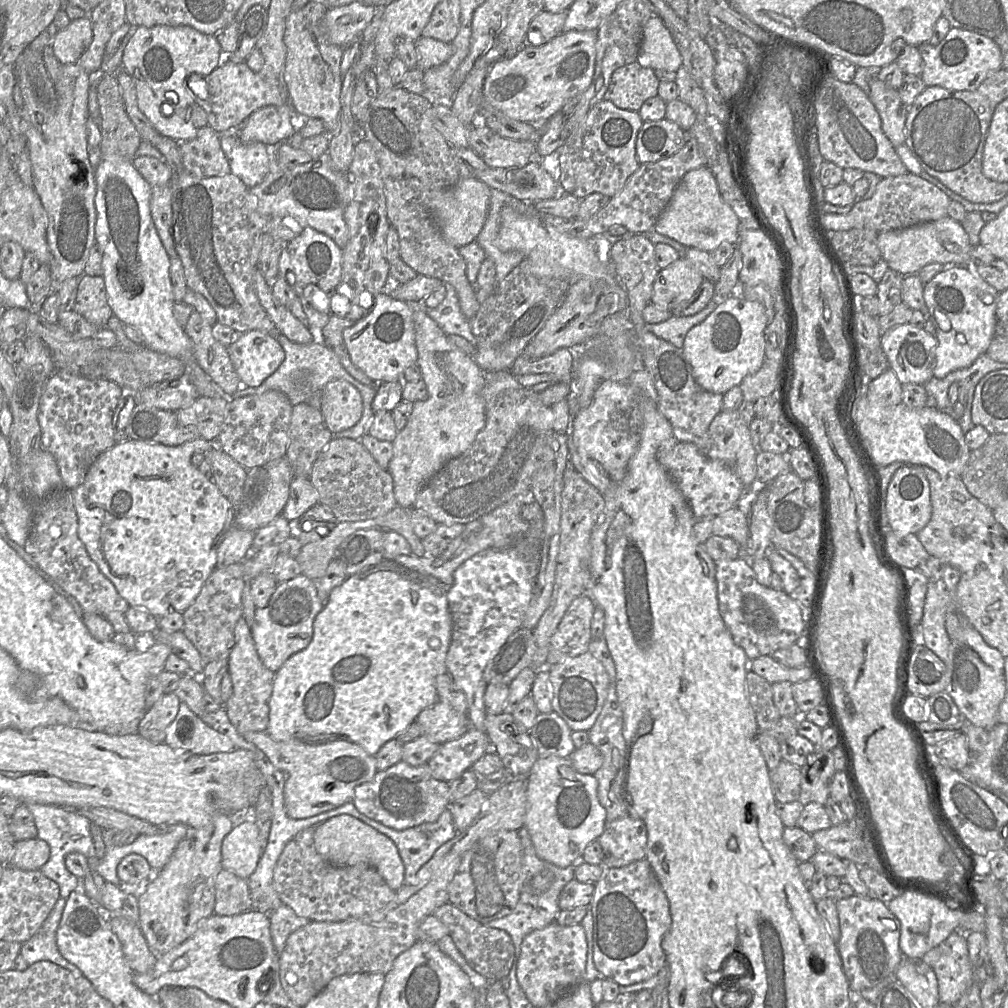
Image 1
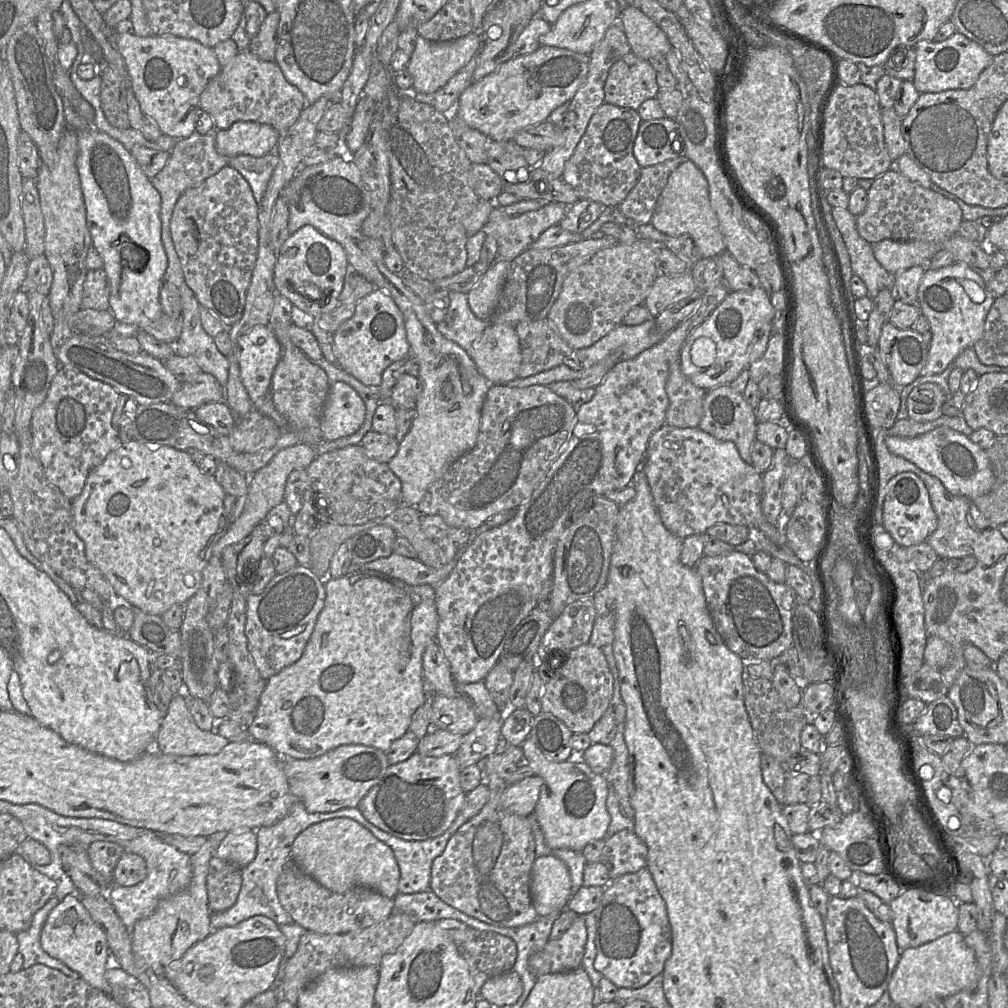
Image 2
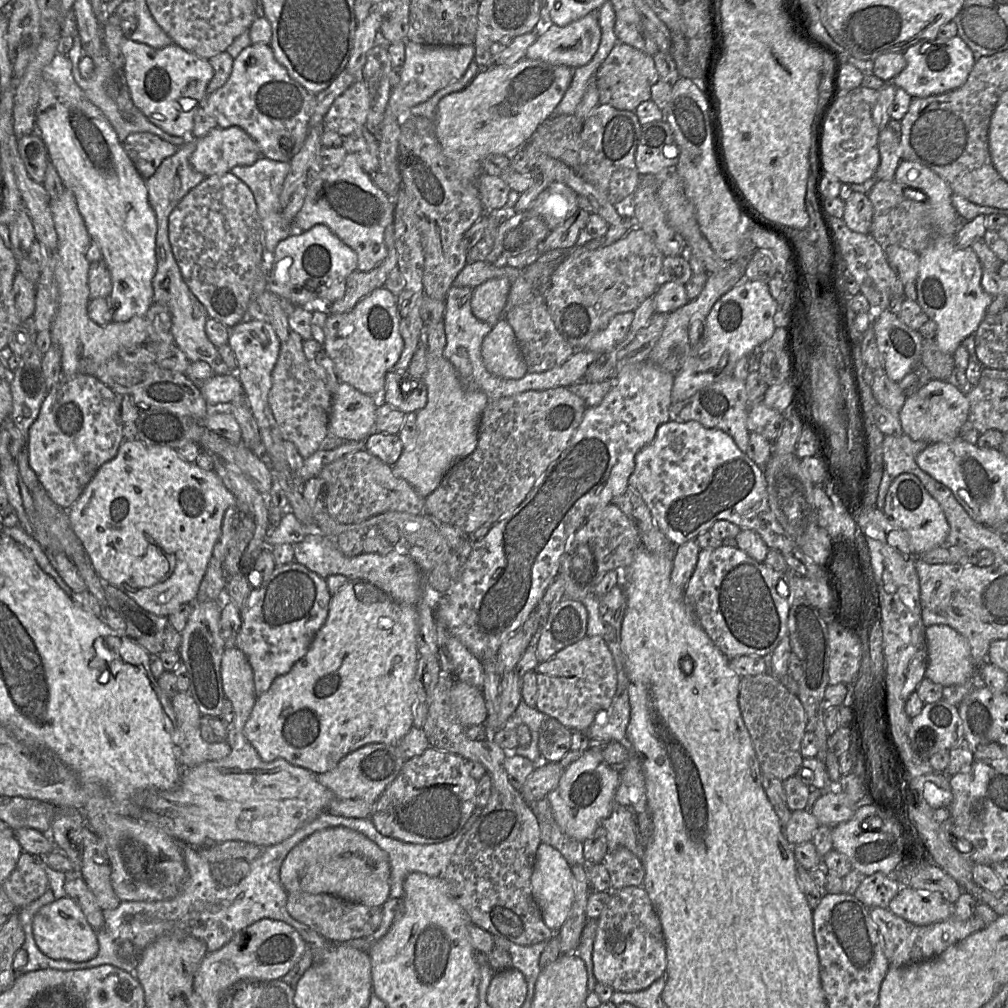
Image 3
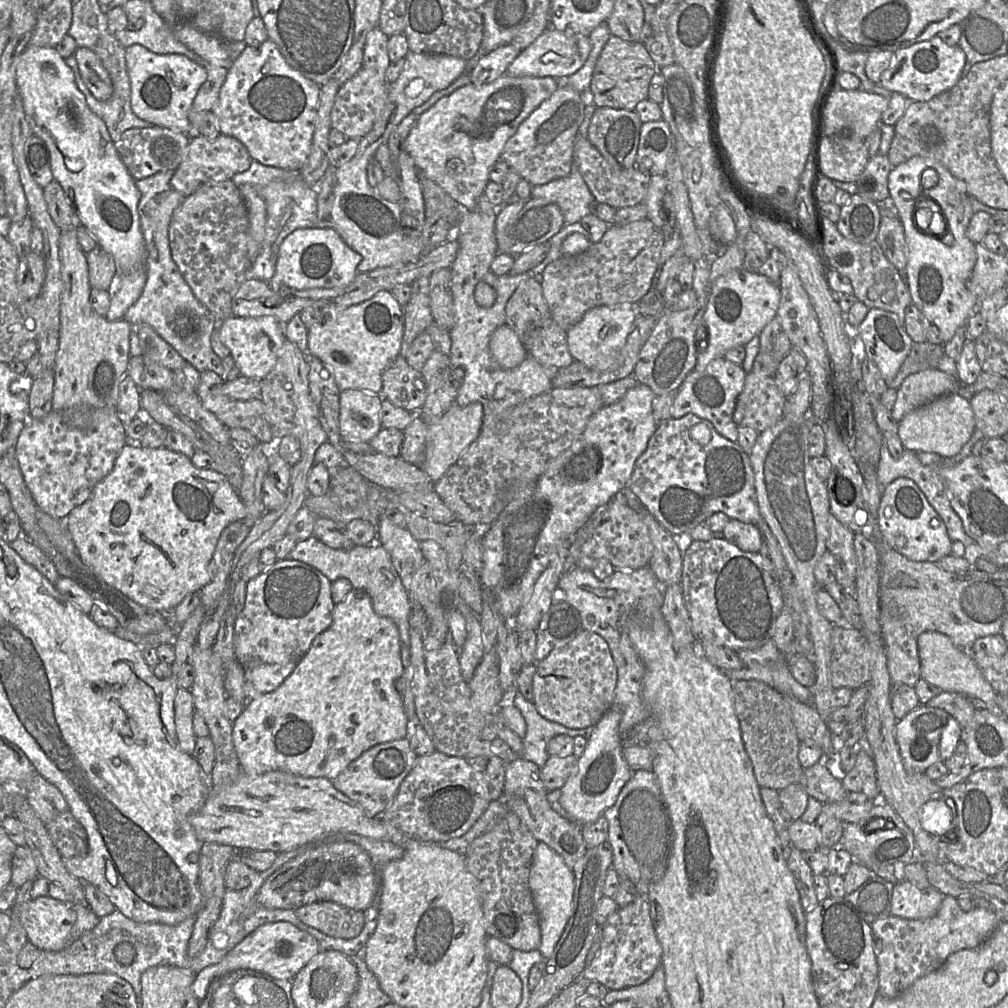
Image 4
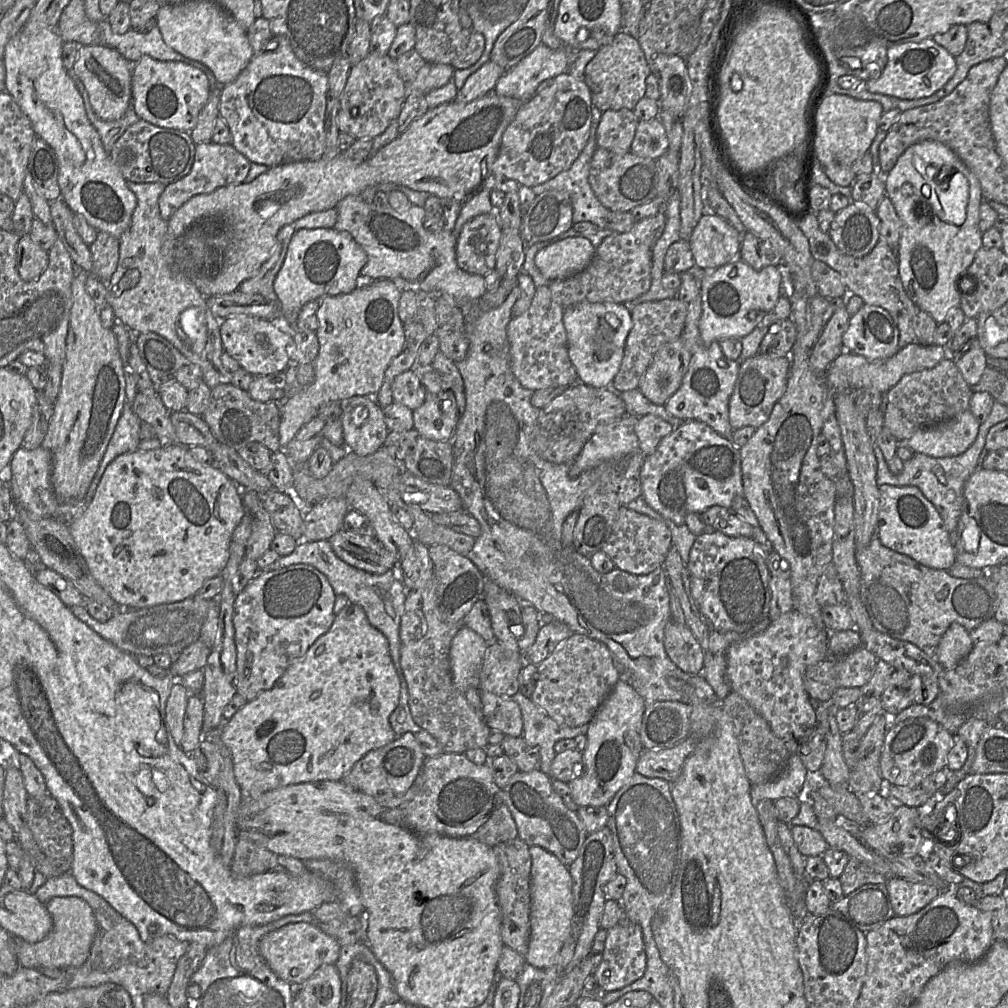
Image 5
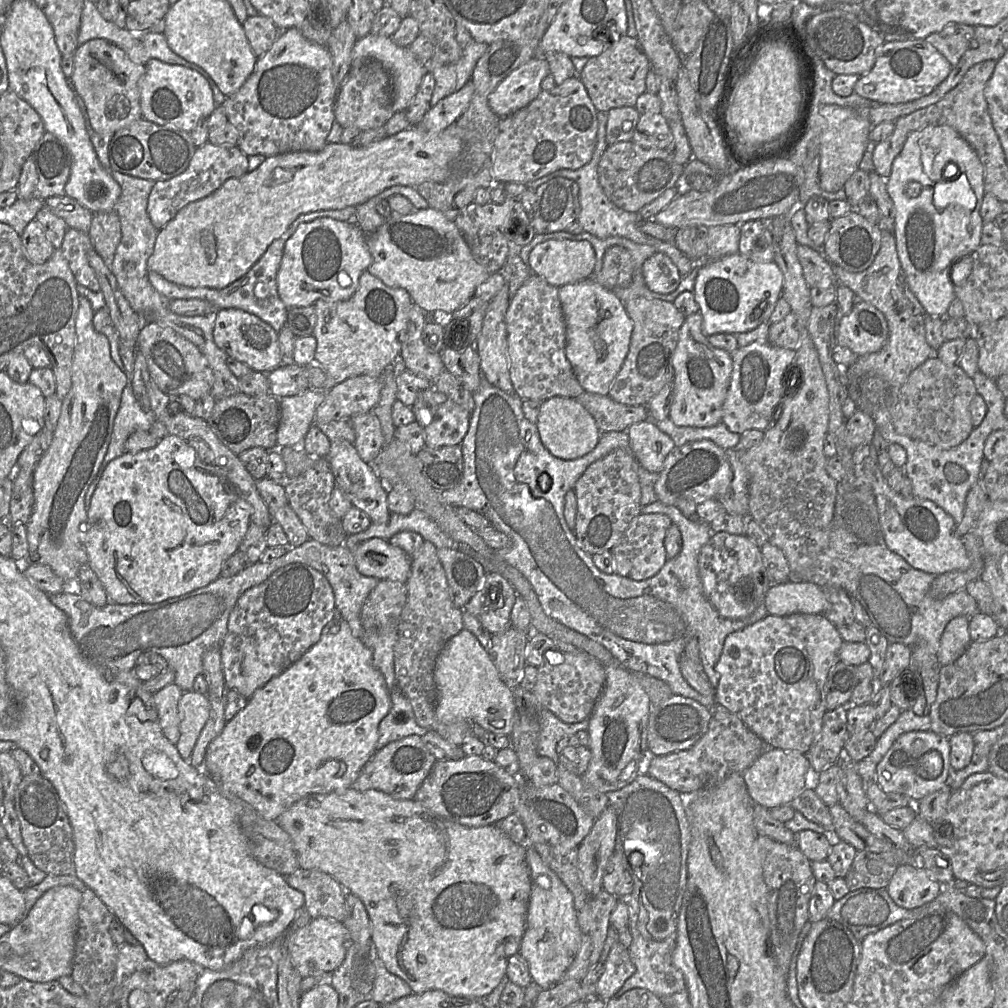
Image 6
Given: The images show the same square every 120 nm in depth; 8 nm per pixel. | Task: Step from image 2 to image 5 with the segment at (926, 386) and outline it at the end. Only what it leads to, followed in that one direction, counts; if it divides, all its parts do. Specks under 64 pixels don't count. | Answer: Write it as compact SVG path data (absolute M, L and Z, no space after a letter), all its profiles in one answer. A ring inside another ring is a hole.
M969 409L950 421L920 429L910 439L900 442L915 453L934 458L953 457L974 443L979 427Z

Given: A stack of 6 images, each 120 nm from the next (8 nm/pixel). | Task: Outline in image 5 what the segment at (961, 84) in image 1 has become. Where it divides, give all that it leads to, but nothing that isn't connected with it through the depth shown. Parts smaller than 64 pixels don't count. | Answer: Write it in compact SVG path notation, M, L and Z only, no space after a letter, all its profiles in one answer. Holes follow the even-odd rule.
M931 37L919 42L890 45L883 70L878 76L864 82L866 89L872 93L901 99L920 99L931 96L942 88L954 75L956 68L956 57Z

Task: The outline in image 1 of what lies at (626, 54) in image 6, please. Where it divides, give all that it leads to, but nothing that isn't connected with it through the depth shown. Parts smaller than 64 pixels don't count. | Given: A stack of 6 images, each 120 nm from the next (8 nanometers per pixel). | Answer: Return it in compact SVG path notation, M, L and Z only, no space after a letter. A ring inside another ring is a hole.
M634 61L613 72L604 99L618 108L638 112L647 99L658 95L659 82L652 69Z

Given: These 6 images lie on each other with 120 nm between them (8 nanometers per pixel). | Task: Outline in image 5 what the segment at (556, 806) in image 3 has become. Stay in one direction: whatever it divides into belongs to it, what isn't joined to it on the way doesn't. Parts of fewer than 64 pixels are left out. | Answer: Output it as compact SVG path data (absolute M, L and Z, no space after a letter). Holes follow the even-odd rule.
M619 679L589 723L587 746L582 752L583 771L568 782L572 800L579 807L607 806L636 773L638 759L644 750L640 728L645 709L643 698L628 682Z

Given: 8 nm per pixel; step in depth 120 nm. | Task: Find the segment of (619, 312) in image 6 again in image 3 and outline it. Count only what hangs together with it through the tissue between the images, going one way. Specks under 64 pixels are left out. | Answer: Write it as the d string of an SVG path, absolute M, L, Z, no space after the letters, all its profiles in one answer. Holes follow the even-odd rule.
M633 311L615 315L608 325L596 333L585 347L598 355L604 354L614 348L626 336L633 321Z

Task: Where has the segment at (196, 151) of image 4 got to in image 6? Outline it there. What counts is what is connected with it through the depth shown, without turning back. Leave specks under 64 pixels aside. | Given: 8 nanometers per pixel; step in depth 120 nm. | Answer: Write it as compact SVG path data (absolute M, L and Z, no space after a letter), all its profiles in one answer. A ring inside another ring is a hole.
M206 142L196 147L187 169L168 180L156 181L148 198L147 212L157 230L161 230L189 203L212 194L230 178L239 178L248 171L248 156L237 145L215 145Z

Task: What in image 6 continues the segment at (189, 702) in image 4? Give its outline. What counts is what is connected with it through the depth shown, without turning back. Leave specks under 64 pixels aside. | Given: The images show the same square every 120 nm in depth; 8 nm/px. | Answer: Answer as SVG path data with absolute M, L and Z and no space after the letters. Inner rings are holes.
M173 682L153 694L162 732L172 744L177 744L180 737L179 701L183 692Z

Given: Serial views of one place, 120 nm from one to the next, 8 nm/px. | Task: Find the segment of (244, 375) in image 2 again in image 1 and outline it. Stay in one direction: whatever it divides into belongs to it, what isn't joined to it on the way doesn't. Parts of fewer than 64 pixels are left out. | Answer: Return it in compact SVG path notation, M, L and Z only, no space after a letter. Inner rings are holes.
M251 330L237 334L228 354L243 386L258 387L285 359L285 352L273 334Z

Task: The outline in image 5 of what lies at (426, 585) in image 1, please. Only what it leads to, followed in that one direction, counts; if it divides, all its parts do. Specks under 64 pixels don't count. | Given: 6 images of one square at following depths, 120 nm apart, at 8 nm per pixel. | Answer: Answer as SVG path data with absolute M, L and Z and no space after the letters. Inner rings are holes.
M348 603L335 615L330 629L288 667L271 689L260 692L220 727L218 734L231 752L243 799L292 784L341 781L366 753L397 738L389 717L398 705L399 692L387 638L369 623L360 605Z

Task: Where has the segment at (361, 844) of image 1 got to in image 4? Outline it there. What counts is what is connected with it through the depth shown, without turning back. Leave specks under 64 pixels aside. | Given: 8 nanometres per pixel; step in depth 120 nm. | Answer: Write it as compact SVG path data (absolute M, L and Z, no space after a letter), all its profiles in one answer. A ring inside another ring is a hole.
M322 841L284 863L261 886L258 902L269 909L296 910L301 906L330 901L357 911L371 906L379 887L379 872L368 852L350 841Z

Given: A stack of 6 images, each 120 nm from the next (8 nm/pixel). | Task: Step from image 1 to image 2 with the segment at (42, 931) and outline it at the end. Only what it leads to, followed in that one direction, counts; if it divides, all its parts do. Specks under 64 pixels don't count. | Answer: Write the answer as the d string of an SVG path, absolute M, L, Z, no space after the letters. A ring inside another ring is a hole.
M52 896L48 902L40 908L33 916L30 927L17 933L19 952L24 957L23 969L35 964L44 964L50 968L57 969L63 974L77 979L80 974L68 967L60 960L51 957L41 946L41 931L49 913L61 902L56 896Z

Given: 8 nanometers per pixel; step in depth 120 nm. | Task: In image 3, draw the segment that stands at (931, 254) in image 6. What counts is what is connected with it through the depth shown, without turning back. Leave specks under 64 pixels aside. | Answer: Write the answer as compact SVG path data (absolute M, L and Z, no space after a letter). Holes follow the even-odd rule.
M908 160L900 161L894 181L920 190L926 197L932 198L932 202L928 205L928 217L934 237L919 253L916 301L937 324L934 340L938 348L945 354L953 355L965 338L975 334L994 297L986 293L981 286L983 267L977 254L971 247L960 249L955 245L955 236L964 221L952 204L953 191L950 186L930 168Z

